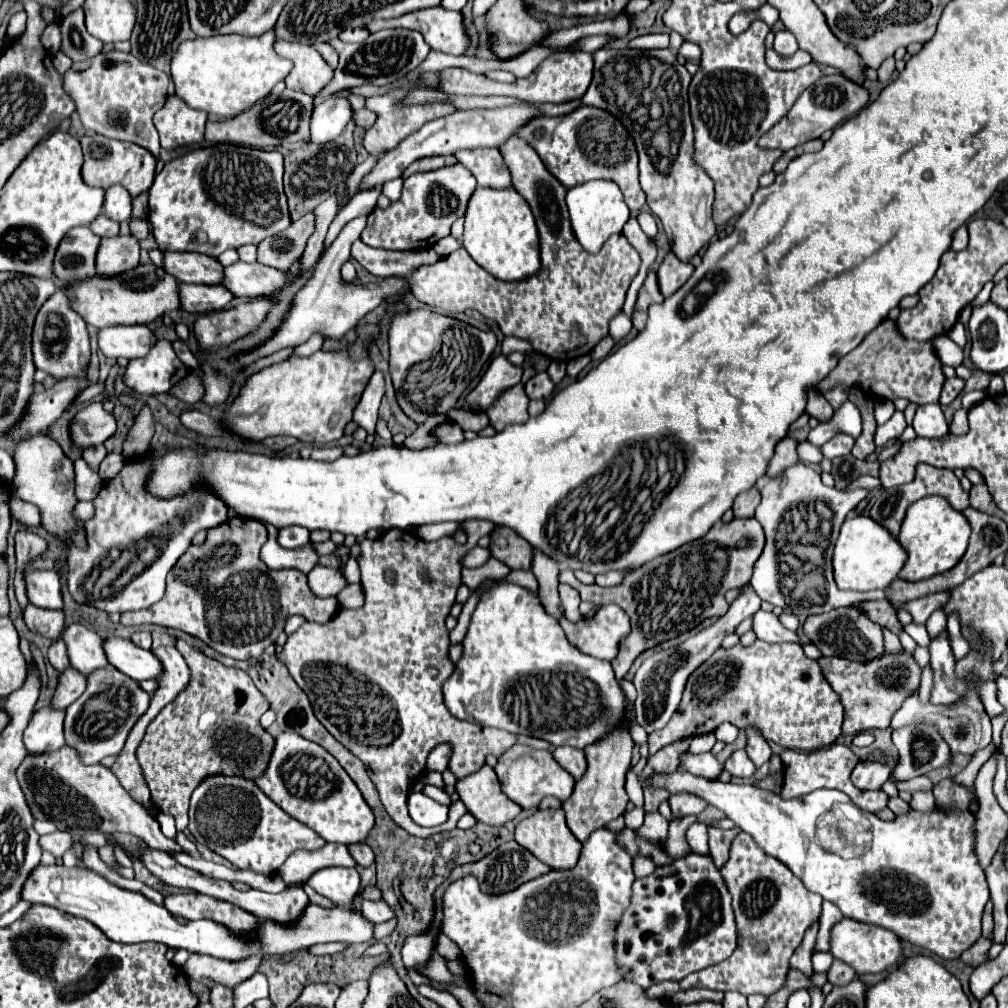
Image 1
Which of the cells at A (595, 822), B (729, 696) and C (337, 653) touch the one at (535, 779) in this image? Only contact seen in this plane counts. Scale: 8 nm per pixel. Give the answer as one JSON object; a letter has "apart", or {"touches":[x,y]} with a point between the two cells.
{"A":{"touches":[572,793]},"B":"apart","C":{"touches":[523,744]}}

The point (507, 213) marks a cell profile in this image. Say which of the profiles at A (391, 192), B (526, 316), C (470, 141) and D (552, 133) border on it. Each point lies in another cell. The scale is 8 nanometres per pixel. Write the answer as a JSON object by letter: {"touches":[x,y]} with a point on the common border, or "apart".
{"A":"apart","B":{"touches":[539,246]},"C":"apart","D":"apart"}

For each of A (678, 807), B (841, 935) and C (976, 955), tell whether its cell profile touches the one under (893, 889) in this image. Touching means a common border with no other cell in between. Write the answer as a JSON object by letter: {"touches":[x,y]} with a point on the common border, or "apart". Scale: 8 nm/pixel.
{"A":{"touches":[691,793]},"B":{"touches":[875,925]},"C":{"touches":[970,946]}}

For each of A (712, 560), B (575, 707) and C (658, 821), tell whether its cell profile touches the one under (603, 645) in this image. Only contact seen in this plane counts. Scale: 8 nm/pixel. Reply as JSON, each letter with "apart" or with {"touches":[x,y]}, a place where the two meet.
{"A":{"touches":[629,620]},"B":{"touches":[576,644]},"C":"apart"}

